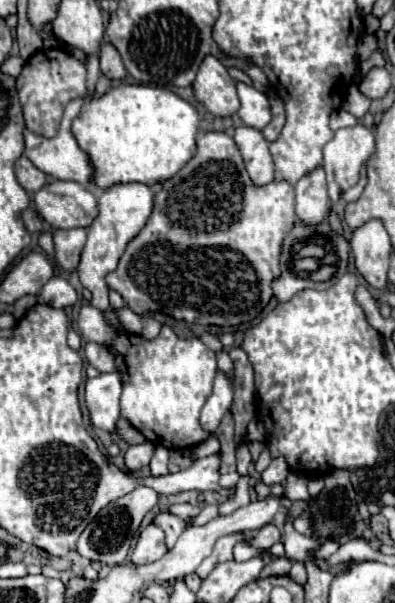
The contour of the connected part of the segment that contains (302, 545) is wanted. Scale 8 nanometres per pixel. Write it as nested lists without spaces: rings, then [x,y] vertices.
[[[288,514],[286,522],[284,522],[284,538],[282,538],[284,546],[286,546],[286,556],[290,560],[298,560],[298,562],[306,562],[312,558],[312,552],[324,544],[324,540],[312,540],[308,536],[302,536],[294,530],[292,526],[292,518]]]

